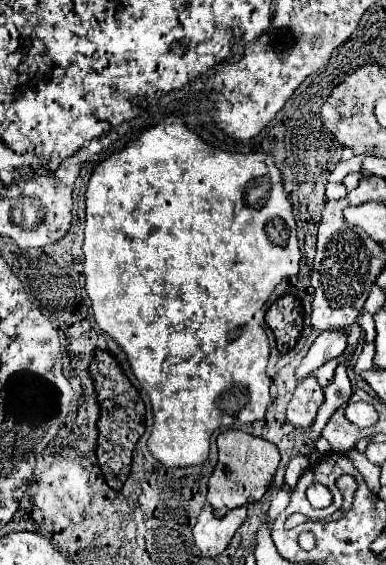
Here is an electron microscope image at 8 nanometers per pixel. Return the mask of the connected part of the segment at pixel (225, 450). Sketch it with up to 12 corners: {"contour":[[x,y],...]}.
{"contour":[[243,431],[217,437],[213,515],[259,501],[279,449]]}

